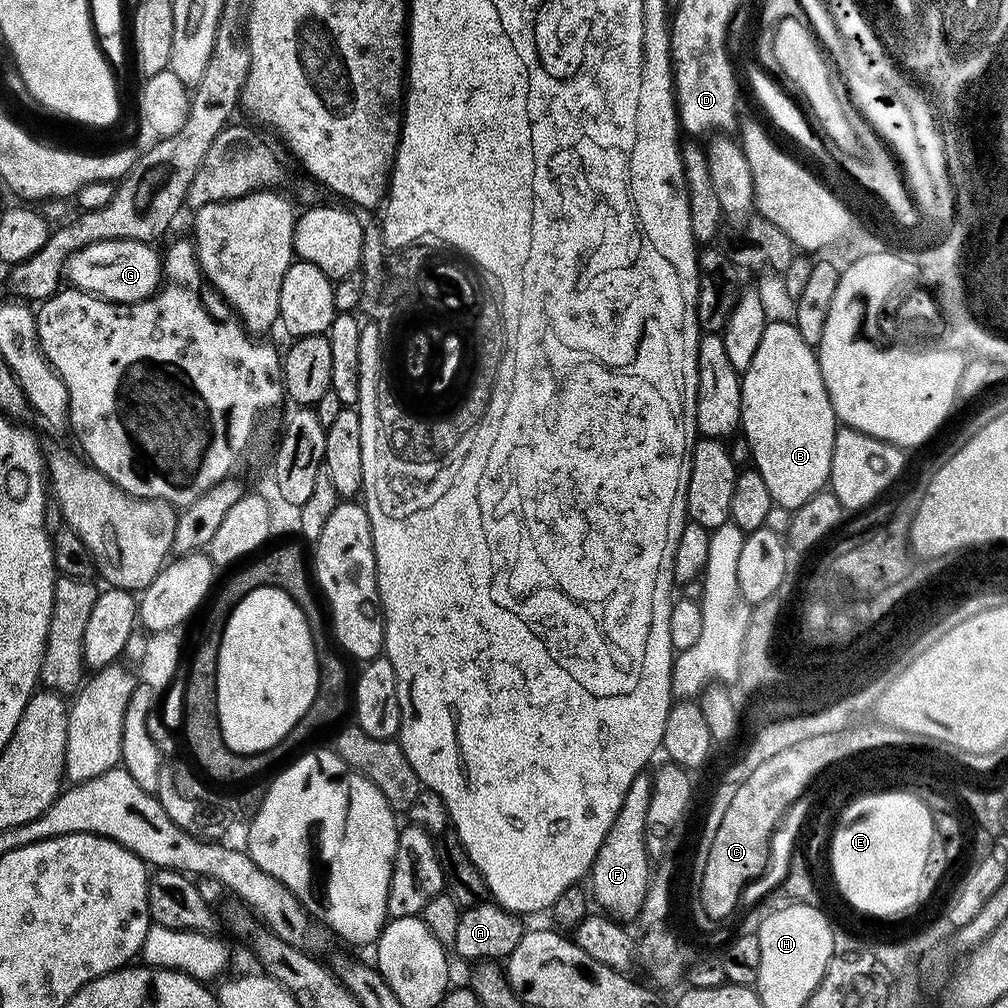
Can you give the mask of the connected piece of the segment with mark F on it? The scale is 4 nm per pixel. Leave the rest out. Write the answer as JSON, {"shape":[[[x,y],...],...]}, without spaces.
{"shape":[[[647,771],[640,772],[638,778],[634,778],[634,782],[630,783],[630,790],[626,790],[626,798],[622,798],[622,810],[618,810],[618,818],[614,818],[614,826],[610,826],[610,834],[606,834],[592,863],[591,895],[596,895],[597,902],[605,908],[601,909],[609,917],[620,922],[632,922],[637,919],[647,894],[650,857],[644,841],[644,831],[646,810],[650,810],[651,793],[652,776]]]}

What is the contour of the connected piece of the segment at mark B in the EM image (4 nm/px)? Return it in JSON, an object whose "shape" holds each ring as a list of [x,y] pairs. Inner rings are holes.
{"shape":[[[773,319],[762,330],[758,351],[740,381],[742,390],[742,434],[749,442],[754,469],[762,476],[770,492],[773,505],[795,510],[804,505],[815,492],[825,491],[830,474],[830,458],[834,450],[834,438],[838,421],[826,390],[826,382],[820,373],[818,352],[813,345],[798,334],[795,323]]]}

